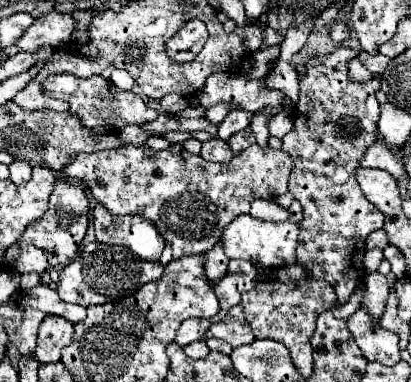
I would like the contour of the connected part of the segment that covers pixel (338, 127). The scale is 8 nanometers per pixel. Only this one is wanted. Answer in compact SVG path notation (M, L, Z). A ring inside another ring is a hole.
M338 47L334 53L316 55L306 63L306 75L300 77L300 101L294 109L294 129L282 137L282 149L294 161L288 191L294 195L294 199L300 201L304 211L304 217L300 221L296 259L300 265L318 263L322 271L326 271L326 281L334 287L338 295L338 305L348 303L350 295L362 285L366 275L366 237L372 231L382 229L384 225L384 215L362 195L362 189L358 187L354 177L354 171L360 167L360 157L376 141L380 115L380 103L376 99L376 91L380 89L380 75L374 75L370 81L364 83L354 83L346 75L346 63L356 55L358 53L348 47Z

